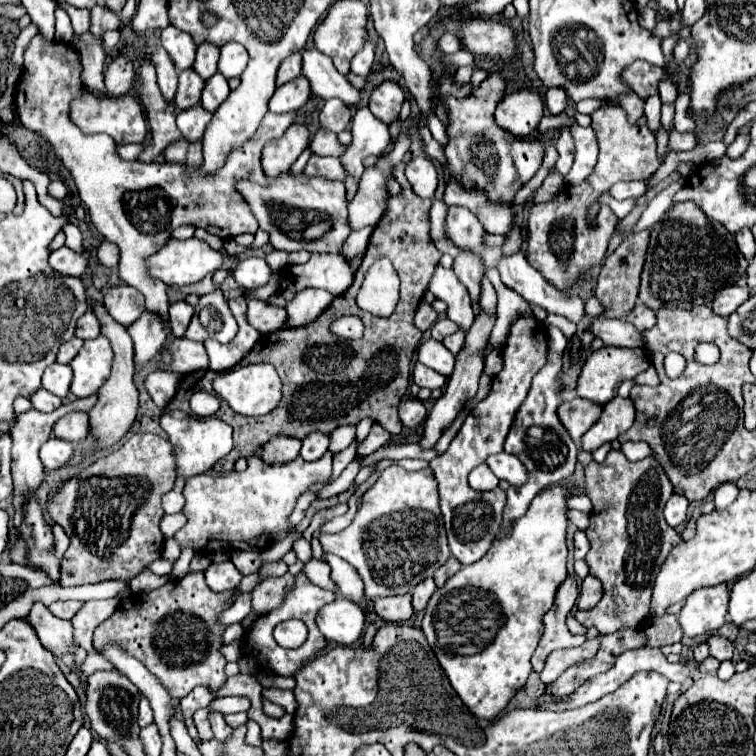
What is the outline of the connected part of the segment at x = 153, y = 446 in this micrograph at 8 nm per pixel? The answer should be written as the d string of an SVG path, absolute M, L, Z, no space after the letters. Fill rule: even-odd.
M134 434L122 448L114 450L104 458L98 458L82 472L64 480L60 484L60 490L50 492L48 514L56 524L64 528L72 542L60 564L60 584L80 586L112 578L130 580L140 574L150 562L158 560L164 544L160 532L160 520L164 516L164 510L160 506L160 498L174 488L174 480L176 458L172 452L172 444L158 434Z

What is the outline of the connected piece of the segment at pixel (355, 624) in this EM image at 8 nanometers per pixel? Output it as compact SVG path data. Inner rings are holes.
M338 598L318 612L316 624L328 642L352 646L364 636L366 614L356 602Z

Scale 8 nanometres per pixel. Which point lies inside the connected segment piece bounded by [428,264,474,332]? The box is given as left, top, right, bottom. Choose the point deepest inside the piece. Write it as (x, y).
(445, 285)

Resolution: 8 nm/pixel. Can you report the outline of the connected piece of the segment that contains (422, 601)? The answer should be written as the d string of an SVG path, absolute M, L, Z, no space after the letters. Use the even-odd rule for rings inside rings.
M428 578L428 580L422 580L422 582L412 590L412 604L414 604L414 610L424 610L424 608L426 608L426 604L428 604L428 600L430 600L434 588L436 588L434 580Z

